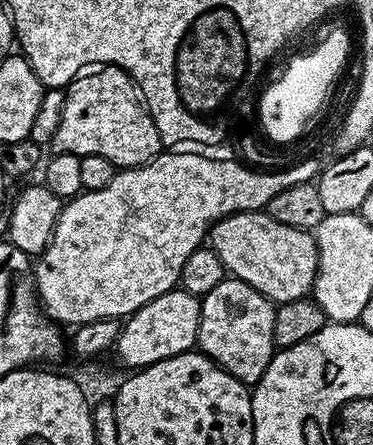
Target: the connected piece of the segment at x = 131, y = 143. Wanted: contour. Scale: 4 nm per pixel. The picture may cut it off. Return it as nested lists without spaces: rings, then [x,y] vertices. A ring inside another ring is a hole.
[[[108,69],[99,76],[88,77],[79,81],[71,93],[65,93],[62,107],[62,123],[58,123],[58,131],[52,136],[51,148],[57,153],[73,153],[80,158],[86,155],[102,155],[102,159],[110,159],[118,167],[135,167],[153,161],[162,152],[162,142],[158,135],[158,127],[154,127],[143,110],[136,105],[132,87],[120,73]]]

